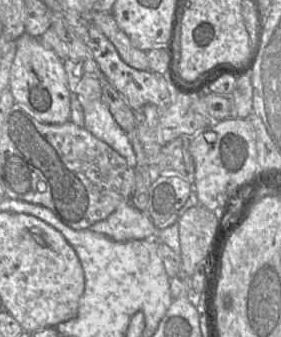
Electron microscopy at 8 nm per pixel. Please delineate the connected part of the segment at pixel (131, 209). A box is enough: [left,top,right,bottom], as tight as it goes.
[89,202,156,242]

